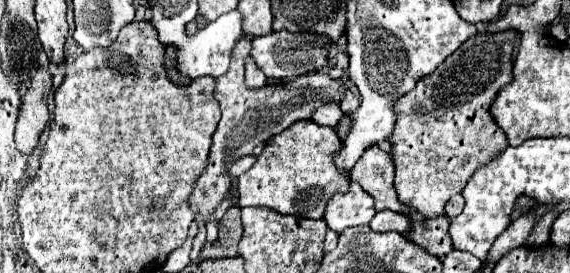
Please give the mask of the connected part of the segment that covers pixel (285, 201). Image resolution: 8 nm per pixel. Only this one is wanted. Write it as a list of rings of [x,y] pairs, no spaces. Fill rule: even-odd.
[[[311,120],[295,122],[281,134],[273,136],[257,156],[255,164],[237,178],[239,206],[271,208],[279,214],[293,214],[319,220],[329,198],[335,192],[349,190],[349,176],[341,174],[333,164],[333,154],[339,152],[341,140],[335,128],[319,126]]]

